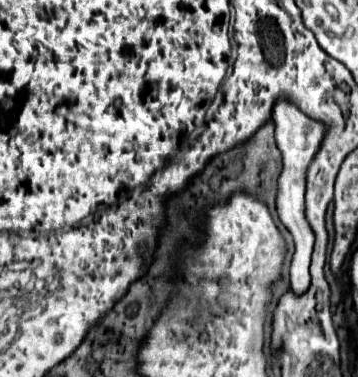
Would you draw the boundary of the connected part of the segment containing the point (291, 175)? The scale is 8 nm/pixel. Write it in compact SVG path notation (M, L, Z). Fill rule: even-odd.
M285 101L277 103L277 107L273 107L273 123L275 123L275 143L283 155L283 169L277 179L275 207L277 207L281 223L287 227L287 231L293 235L293 241L295 241L295 253L293 253L289 275L291 275L291 287L301 293L301 291L305 291L305 287L309 287L309 279L311 279L309 263L311 263L311 251L313 251L313 243L315 243L315 235L303 215L305 171L323 139L325 127L319 121L313 121L313 119L301 115L301 111L297 111L297 107L293 107L293 103L285 103Z

